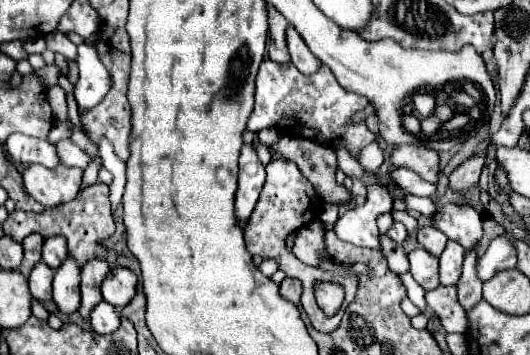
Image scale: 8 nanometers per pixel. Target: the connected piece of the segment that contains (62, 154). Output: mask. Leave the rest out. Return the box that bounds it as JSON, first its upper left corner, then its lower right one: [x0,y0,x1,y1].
[55,140,89,168]

